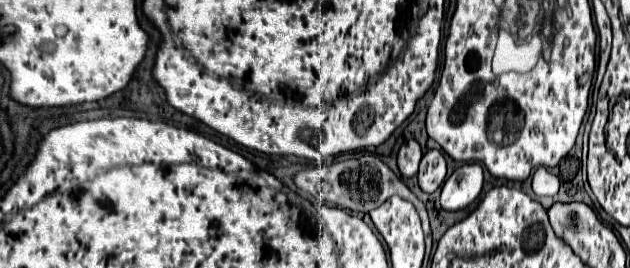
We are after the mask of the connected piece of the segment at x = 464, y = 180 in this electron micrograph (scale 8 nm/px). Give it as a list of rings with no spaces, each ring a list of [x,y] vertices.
[[[468,163],[458,167],[442,185],[440,205],[446,211],[458,211],[468,207],[482,191],[484,171],[478,163]]]

